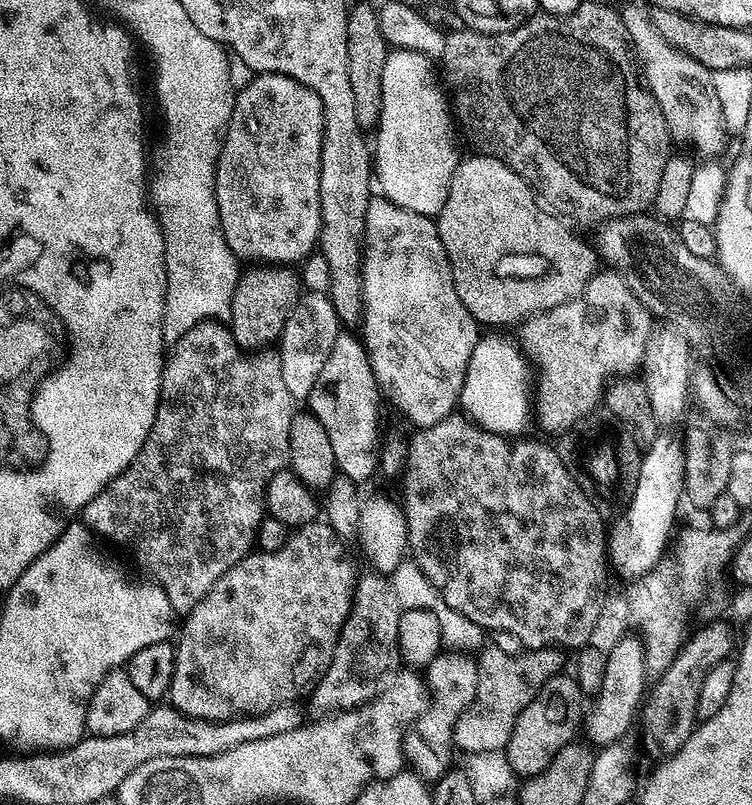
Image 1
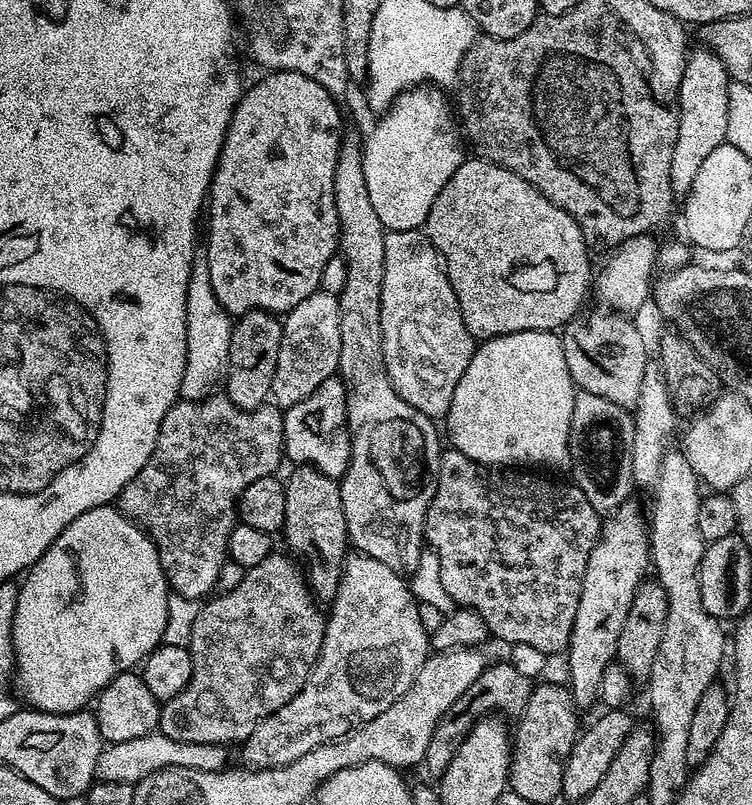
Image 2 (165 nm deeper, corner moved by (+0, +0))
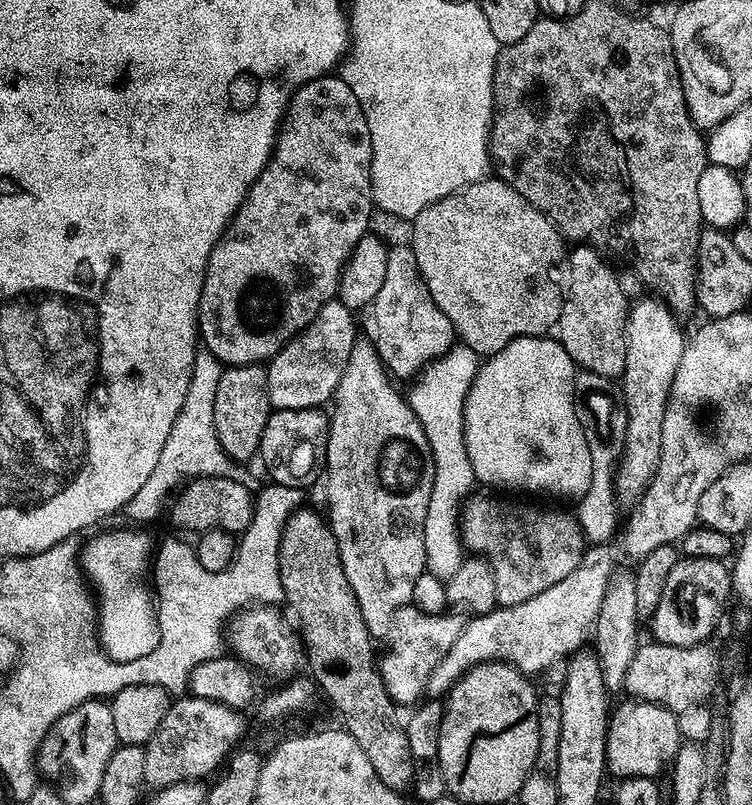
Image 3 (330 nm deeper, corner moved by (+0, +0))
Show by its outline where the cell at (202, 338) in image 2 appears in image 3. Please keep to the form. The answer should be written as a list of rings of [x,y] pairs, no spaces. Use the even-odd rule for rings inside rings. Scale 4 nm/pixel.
[[[207,350],[197,351],[194,358],[194,366],[192,367],[192,377],[190,378],[190,386],[186,398],[182,402],[182,410],[178,410],[178,418],[174,418],[174,426],[170,426],[170,438],[166,438],[166,446],[162,446],[162,454],[158,454],[158,466],[154,466],[154,471],[150,473],[150,478],[146,478],[146,483],[138,489],[138,494],[134,494],[134,498],[130,498],[130,502],[122,510],[123,515],[128,515],[132,522],[140,522],[136,520],[152,520],[160,512],[160,507],[164,504],[164,498],[168,491],[176,484],[179,476],[188,475],[188,478],[197,476],[221,476],[222,478],[230,478],[239,484],[251,485],[252,472],[248,466],[241,466],[231,456],[227,456],[224,448],[218,442],[216,437],[216,426],[214,422],[214,400],[218,398],[218,382],[222,378],[224,368],[213,352]]]

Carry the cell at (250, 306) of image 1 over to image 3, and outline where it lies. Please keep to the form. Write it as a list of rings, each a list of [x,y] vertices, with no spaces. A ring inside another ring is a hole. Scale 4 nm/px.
[[[234,364],[224,368],[218,382],[218,398],[214,400],[214,422],[216,437],[227,456],[237,462],[248,462],[251,456],[255,457],[260,450],[266,422],[273,411],[272,403],[268,400],[268,370],[264,364]]]

